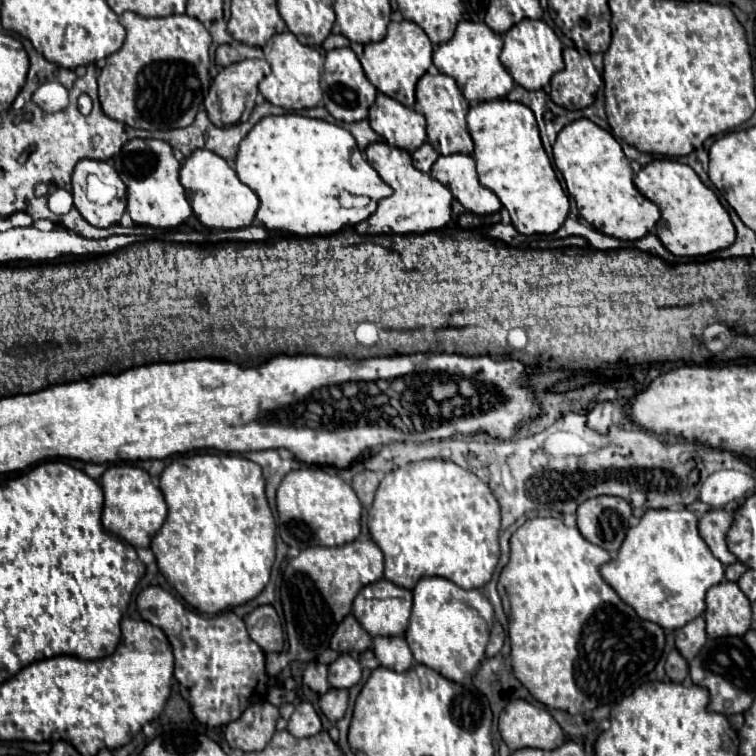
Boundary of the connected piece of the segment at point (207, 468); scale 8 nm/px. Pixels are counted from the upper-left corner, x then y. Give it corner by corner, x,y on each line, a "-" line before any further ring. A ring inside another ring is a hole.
199,453
177,457
161,473
159,489
169,507
167,521
155,533
151,551
159,571
171,587
197,611
221,613
255,599
269,581
275,561
275,519
265,499
265,481
261,467
249,459
225,453

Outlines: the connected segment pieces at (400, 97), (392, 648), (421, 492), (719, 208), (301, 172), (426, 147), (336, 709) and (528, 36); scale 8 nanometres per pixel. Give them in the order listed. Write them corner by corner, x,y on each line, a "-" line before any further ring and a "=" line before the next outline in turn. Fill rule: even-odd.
391,21
383,41
365,45
361,65
363,65
367,79
377,87
379,93
385,93
385,95
397,99
405,107
413,107
415,105
415,85
431,67
431,55
433,55
431,41
425,35
425,31
421,27
417,27
417,23
=
375,637
373,653
383,667
393,671
405,671
413,663
413,653
405,637
=
425,459
389,471
375,493
367,517
371,539
385,555
385,579
413,589
421,577
445,577
463,589
479,589
489,583
499,561
501,509
489,487
471,471
445,459
=
653,159
635,175
635,185
641,195
659,207
661,219
657,221
655,231
673,255
697,257
733,245
735,227
727,209
721,205
717,195
703,185
699,175
689,165
671,159
=
295,113
263,117
239,143
235,171
259,195
261,207
257,217
261,223
267,229
287,231
299,237
331,235
343,227
353,227
365,221
383,197
393,193
363,157
347,129
-
341,191
367,197
367,207
341,207
=
423,143
415,153
413,153
413,165
419,169
419,171
425,171
429,173
431,165
437,161
439,153
429,145
429,143
=
329,689
325,695
321,695
319,707
329,721
337,721
345,715
347,699
349,699
347,689
=
523,19
517,25
513,25
509,31
503,33
503,51
501,51
501,63
507,67
507,71
513,75
515,83
525,87
527,91
537,91
549,85
549,79
561,71
563,57
561,57
563,45
555,31
543,23
533,19

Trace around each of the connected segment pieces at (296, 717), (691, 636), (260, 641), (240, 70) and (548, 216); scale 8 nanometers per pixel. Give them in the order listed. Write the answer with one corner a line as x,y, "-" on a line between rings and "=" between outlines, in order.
311,703
297,705
295,713
287,723
287,731
295,737
311,737
321,731
321,719
=
697,617
697,619
689,621
685,627
675,631
677,649
689,661
699,653
699,649
705,645
705,641
707,641
707,635
705,635
705,619
703,617
=
261,605
253,609
245,617
245,625
249,631
249,637
263,649
263,653
281,651
283,649
283,629
279,623
279,617
271,605
=
243,59
239,63
233,63
225,69
219,71
219,75
213,79
209,93
204,100
204,106
209,119
217,127
227,127
235,125
241,121
247,121
253,107
255,107
255,97
257,97
257,85
271,72
266,61
259,59
=
483,101
469,109
467,127
475,143
473,159
483,187
491,189
503,207
511,213
513,225
523,235
555,233
569,215
569,197
565,195
553,165
541,145
533,111
515,101

